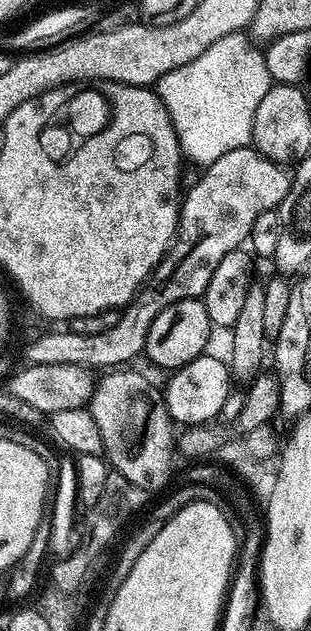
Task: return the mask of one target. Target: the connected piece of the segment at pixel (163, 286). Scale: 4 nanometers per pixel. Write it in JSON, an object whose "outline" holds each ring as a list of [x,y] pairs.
{"outline":[[[251,146],[229,150],[229,154],[217,158],[217,162],[206,165],[202,172],[203,177],[188,192],[186,189],[179,206],[178,243],[195,245],[176,262],[175,269],[168,276],[163,276],[160,280],[152,279],[140,288],[131,299],[131,303],[119,312],[117,322],[113,322],[109,330],[101,330],[101,334],[77,334],[64,330],[47,332],[44,336],[37,337],[27,348],[27,364],[77,364],[92,370],[115,370],[120,366],[130,365],[127,363],[134,356],[142,357],[147,346],[149,326],[153,326],[153,318],[157,318],[157,314],[161,314],[161,310],[165,310],[165,306],[173,302],[202,297],[205,286],[209,286],[209,278],[213,278],[213,270],[217,270],[221,258],[225,258],[225,254],[242,249],[248,243],[253,222],[257,222],[261,214],[276,211],[291,185],[291,176],[284,165],[265,158]]]}

